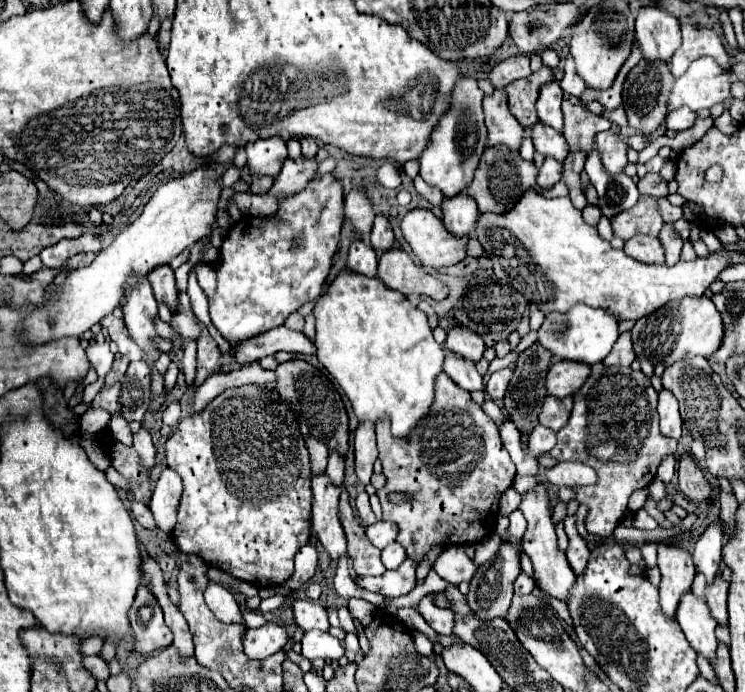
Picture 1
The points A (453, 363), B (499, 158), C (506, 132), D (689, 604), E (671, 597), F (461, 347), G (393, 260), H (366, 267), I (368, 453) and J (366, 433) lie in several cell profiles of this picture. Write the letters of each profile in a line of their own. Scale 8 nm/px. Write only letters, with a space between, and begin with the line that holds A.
A
B
C
D
E
F
G
H
I J

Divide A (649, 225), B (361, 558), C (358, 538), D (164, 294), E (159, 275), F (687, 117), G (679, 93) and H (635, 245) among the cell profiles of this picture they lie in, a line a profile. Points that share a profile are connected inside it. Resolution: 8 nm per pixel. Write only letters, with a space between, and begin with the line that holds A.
A
B C
D E
F
G
H

